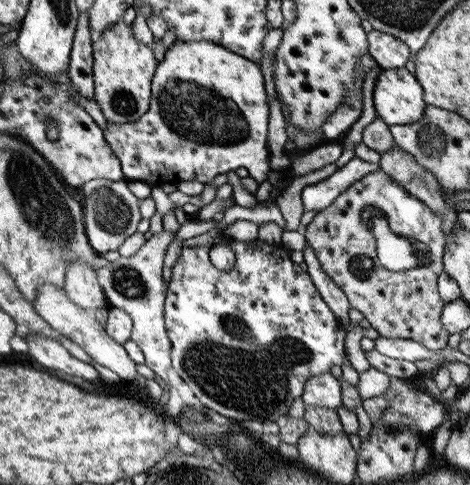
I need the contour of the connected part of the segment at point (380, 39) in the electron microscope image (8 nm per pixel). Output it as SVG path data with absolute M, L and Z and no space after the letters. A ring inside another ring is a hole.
M382 31L366 33L368 53L359 55L361 69L372 71L379 66L382 69L398 69L408 63L410 50L400 39Z

